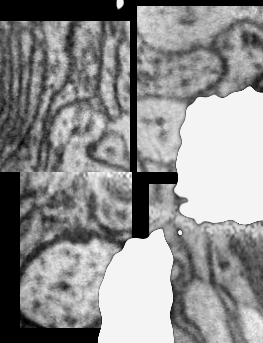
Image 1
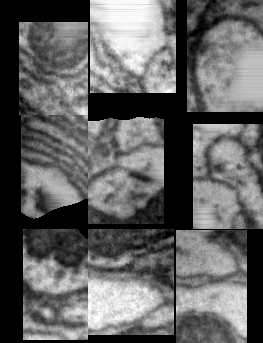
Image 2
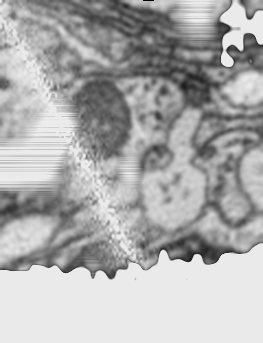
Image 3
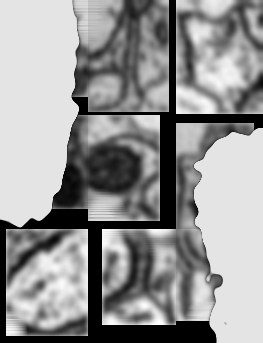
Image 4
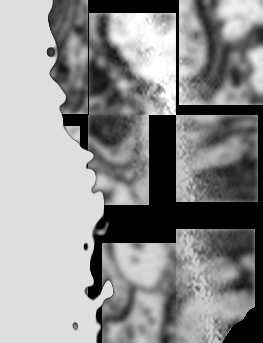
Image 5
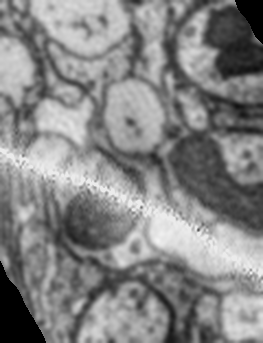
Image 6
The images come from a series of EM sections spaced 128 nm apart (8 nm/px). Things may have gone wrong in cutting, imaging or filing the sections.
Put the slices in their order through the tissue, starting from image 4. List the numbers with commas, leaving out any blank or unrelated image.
4, 5, 1, 3, 6, 2

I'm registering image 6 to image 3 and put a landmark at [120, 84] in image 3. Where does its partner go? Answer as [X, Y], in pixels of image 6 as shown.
[71, 200]

